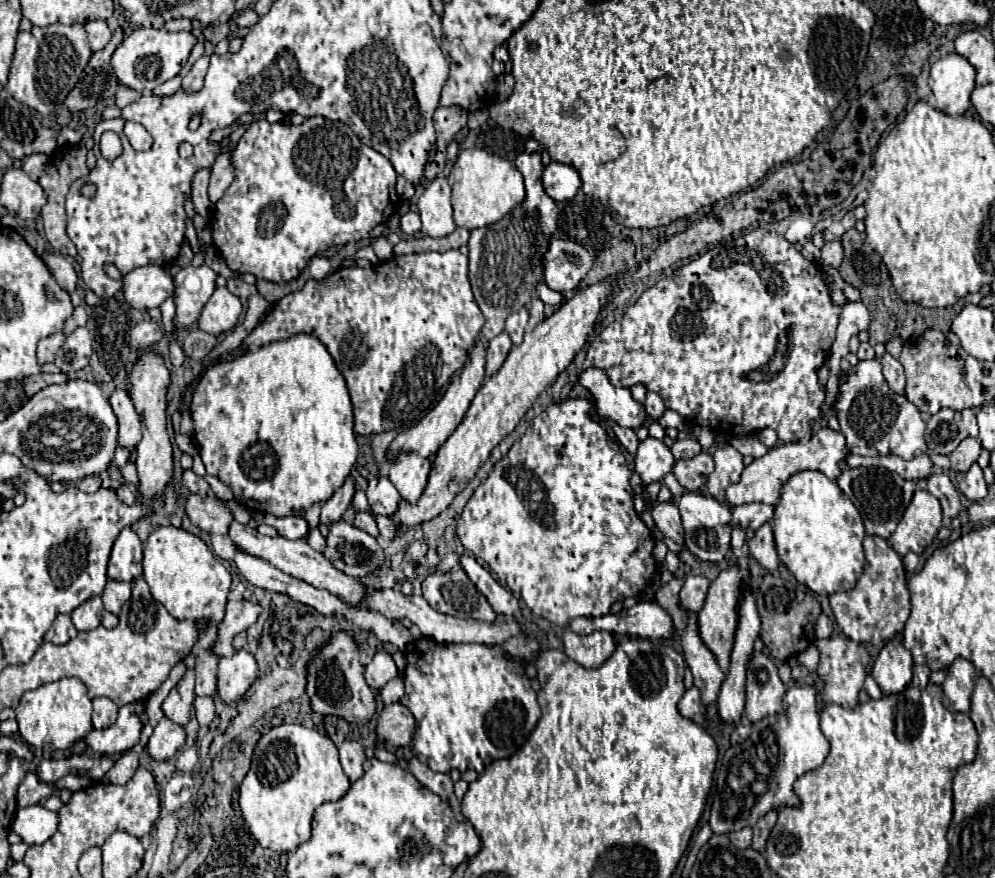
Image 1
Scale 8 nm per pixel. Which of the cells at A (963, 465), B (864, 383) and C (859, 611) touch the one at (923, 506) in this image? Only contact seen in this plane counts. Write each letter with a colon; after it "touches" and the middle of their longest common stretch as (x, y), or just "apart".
A: apart
B: apart
C: touches (893, 549)

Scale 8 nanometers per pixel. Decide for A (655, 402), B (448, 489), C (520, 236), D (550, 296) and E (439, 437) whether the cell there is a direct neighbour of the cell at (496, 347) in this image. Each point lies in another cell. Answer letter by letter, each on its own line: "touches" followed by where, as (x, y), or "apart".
A: apart
B: touches (501, 365)
C: touches (495, 335)
D: apart
E: touches (486, 360)

